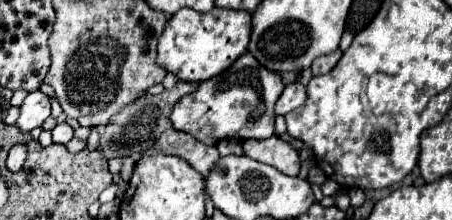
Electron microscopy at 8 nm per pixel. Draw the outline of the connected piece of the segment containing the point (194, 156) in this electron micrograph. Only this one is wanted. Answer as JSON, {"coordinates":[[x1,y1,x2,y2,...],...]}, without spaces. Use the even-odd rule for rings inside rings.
{"coordinates":[[173,128,163,132,159,136,159,140,147,150,147,154,153,154,155,150,163,150,165,154,173,154,173,156,179,156,179,158,191,162,191,166,197,172,201,172,203,176,209,174,211,166,219,158,219,152,217,152,215,146,205,146,203,142,199,142,191,134,179,132,179,130,173,130]]}

